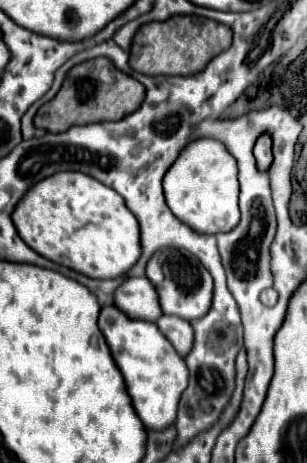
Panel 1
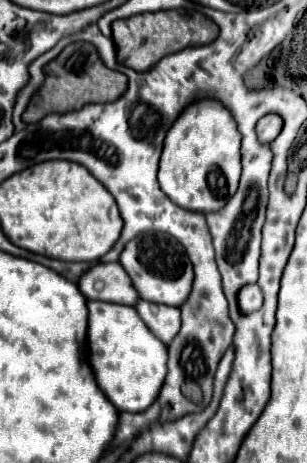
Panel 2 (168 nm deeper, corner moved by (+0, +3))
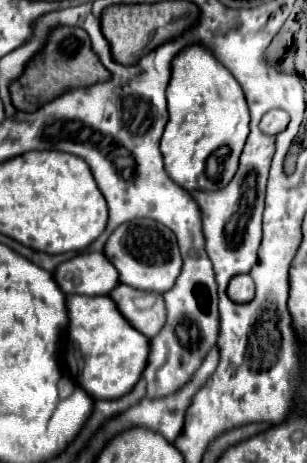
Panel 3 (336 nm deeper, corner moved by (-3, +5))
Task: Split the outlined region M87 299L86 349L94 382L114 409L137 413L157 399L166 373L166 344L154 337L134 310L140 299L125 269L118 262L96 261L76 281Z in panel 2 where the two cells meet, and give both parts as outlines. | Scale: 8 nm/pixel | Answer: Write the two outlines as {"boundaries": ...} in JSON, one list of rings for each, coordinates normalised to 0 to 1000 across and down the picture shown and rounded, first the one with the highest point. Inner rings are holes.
{"boundaries":[[[[313,564],[248,607],[283,650],[336,650],[436,663],[456,646],[407,581],[384,566]]],[[[283,650],[280,754],[306,825],[371,883],[446,892],[511,862],[541,806],[541,743],[502,728],[436,663],[336,650]]]]}

